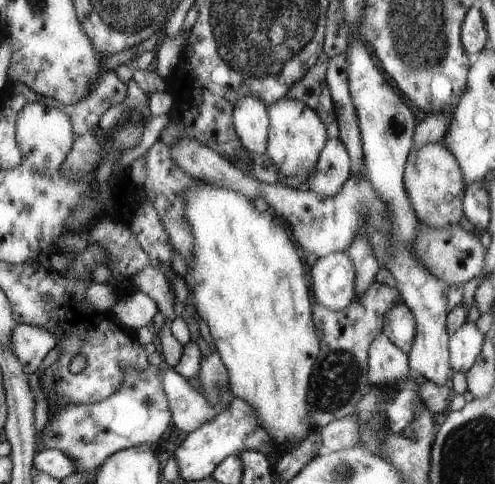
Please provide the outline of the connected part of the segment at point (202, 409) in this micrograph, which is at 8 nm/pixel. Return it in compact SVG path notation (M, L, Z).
M161 365L159 370L175 427L190 433L200 428L204 422L216 418L218 410L206 402L204 395L193 388L189 380L165 365Z

